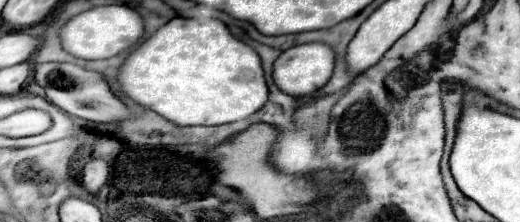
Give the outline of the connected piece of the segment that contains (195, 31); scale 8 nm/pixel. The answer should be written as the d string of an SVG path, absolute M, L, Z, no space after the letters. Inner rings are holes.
M172 18L168 24L158 28L156 34L146 38L122 64L118 82L126 96L134 102L158 112L166 120L180 126L216 126L228 124L252 116L268 102L268 84L262 70L262 60L254 48L234 38L228 26L220 20L194 20L194 18Z

